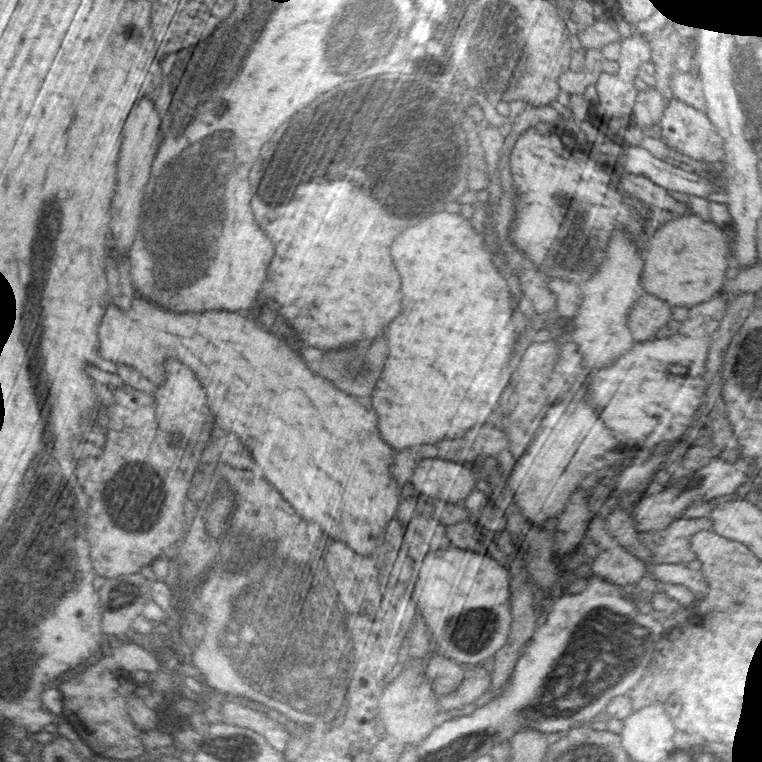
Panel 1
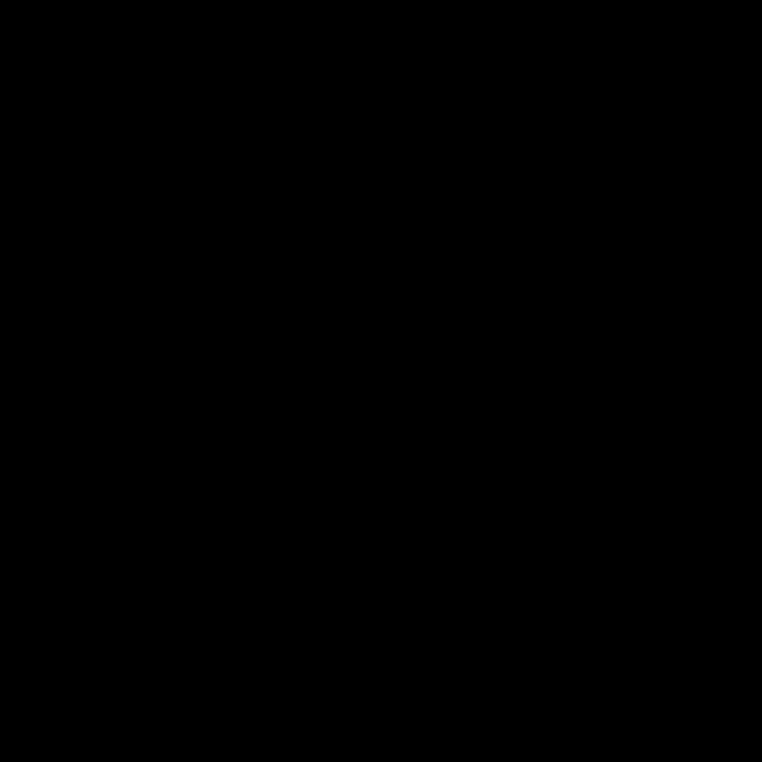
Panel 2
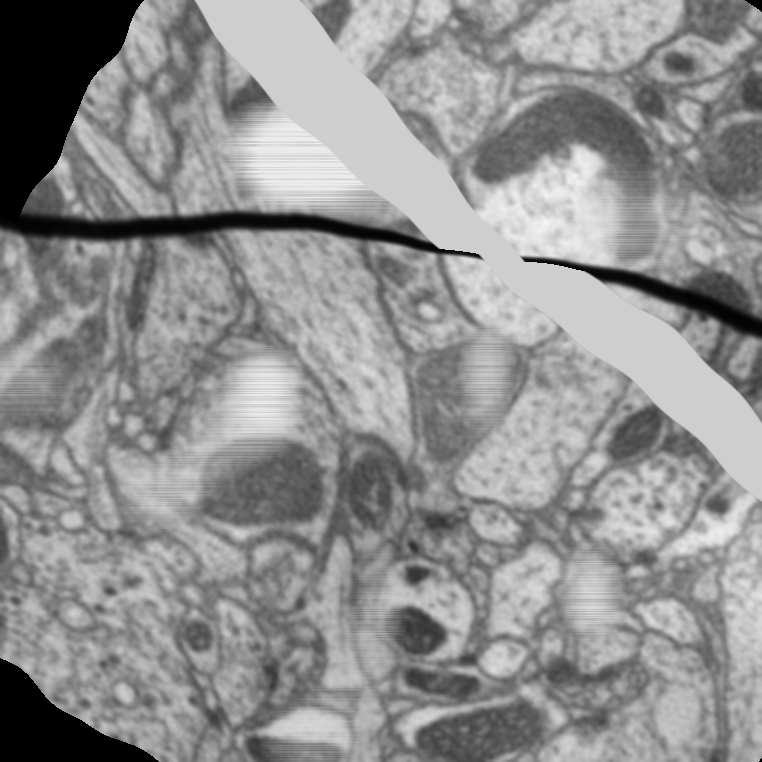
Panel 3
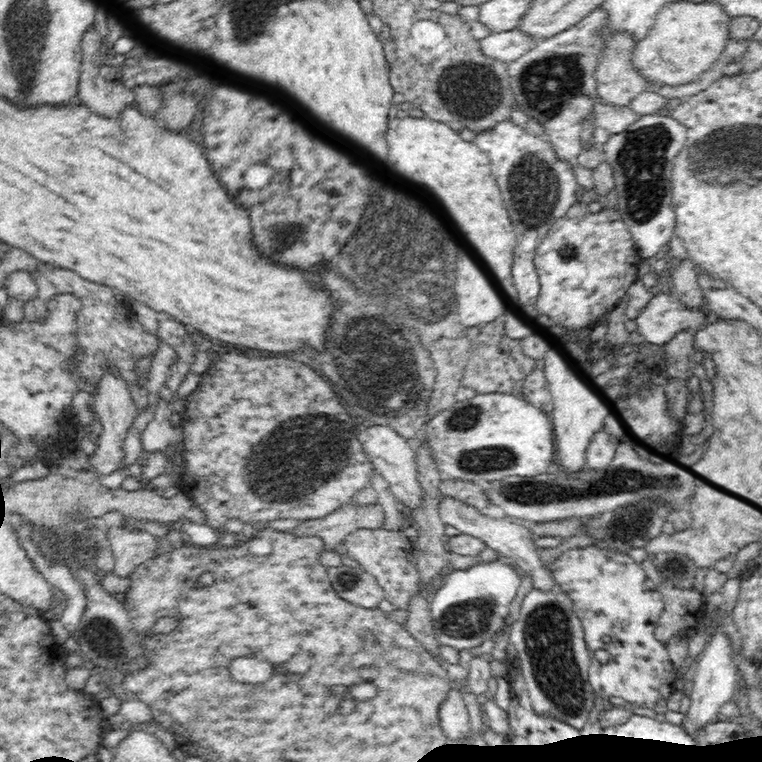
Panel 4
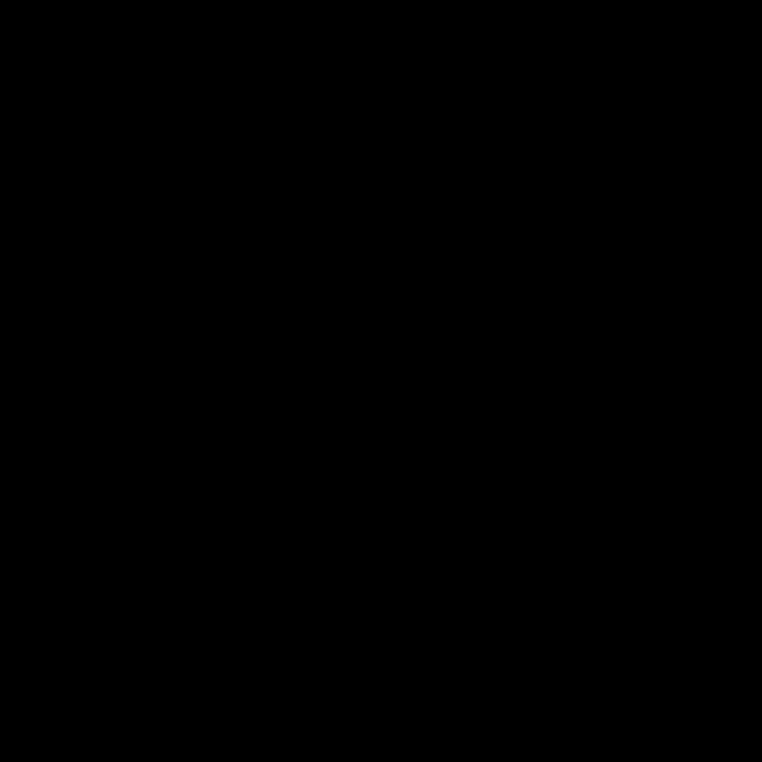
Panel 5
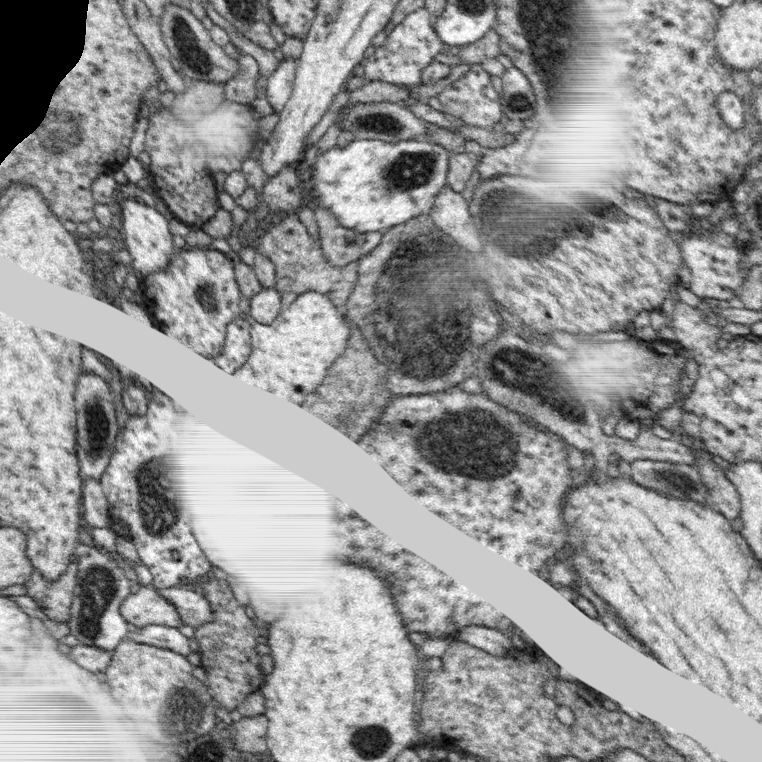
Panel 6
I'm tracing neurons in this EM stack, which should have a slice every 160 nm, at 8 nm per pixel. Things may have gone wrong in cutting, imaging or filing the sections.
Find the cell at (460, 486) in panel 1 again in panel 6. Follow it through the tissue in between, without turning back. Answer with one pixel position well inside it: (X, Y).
(264, 307)

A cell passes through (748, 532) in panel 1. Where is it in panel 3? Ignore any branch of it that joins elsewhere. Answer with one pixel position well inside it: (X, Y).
(668, 615)

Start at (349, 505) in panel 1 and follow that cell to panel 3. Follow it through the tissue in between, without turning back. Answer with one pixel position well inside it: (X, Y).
(295, 245)

